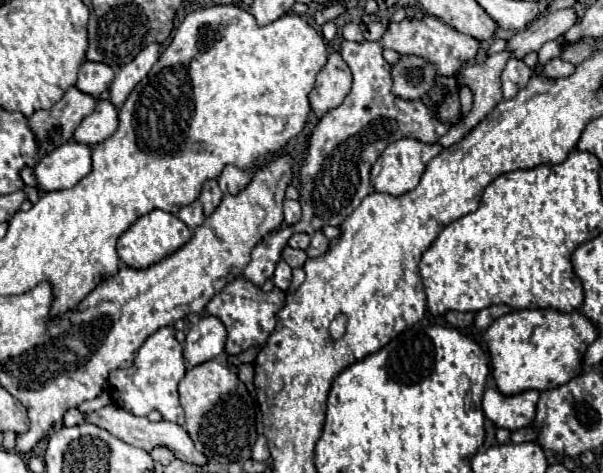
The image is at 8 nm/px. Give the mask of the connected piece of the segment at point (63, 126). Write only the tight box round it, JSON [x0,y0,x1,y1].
[29,88,97,154]

